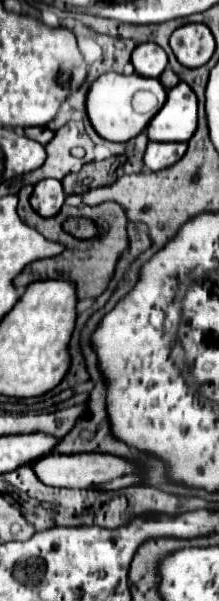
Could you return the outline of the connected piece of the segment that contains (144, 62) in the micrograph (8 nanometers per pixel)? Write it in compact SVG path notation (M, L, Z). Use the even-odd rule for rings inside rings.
M153 42L139 44L131 54L131 64L135 72L147 78L159 78L167 66L167 54Z

